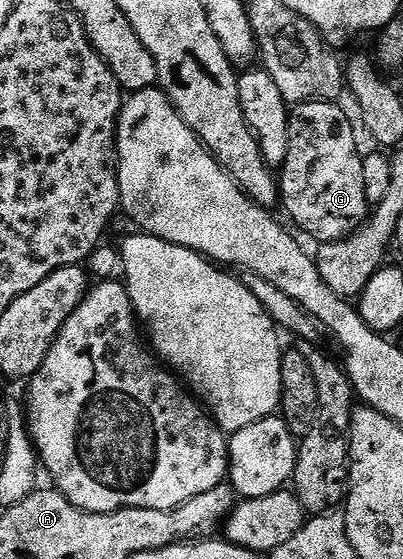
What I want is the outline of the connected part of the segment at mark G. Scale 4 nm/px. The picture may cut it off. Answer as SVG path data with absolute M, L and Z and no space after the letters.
M304 102L290 108L289 153L278 176L281 207L319 243L346 239L369 214L359 139L350 117L339 107L338 102Z

